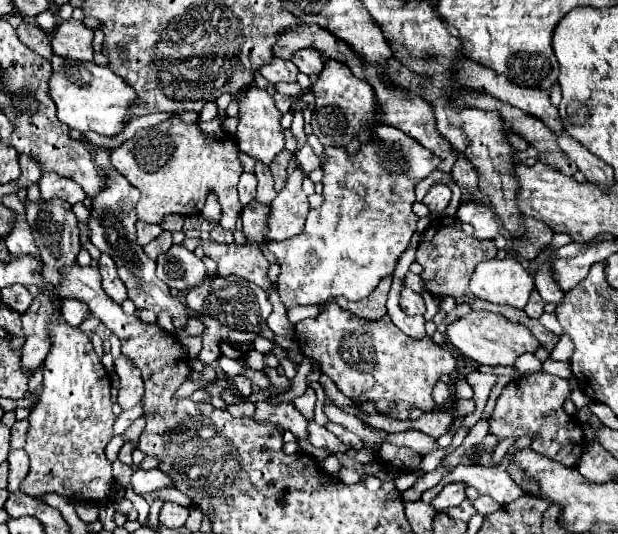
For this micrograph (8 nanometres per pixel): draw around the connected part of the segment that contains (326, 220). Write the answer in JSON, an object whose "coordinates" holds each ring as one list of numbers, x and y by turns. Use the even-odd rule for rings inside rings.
{"coordinates":[[389,124,375,126,373,136,369,138,369,142,363,142,359,146,355,156,349,156,345,148,333,146,325,146,323,154,325,162,321,164,321,182,325,202,317,210,309,210,303,234,283,242,267,242,269,252,277,258,281,266,278,294,287,309,307,304,323,304,337,296,345,296,347,300,361,300,377,288,383,276,393,274,397,258,405,252,411,236,417,230,419,218,411,210,415,202,415,186,439,166,439,160,433,152]]}

